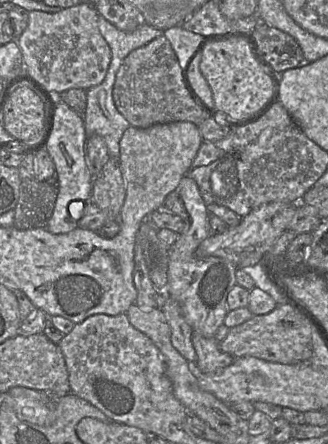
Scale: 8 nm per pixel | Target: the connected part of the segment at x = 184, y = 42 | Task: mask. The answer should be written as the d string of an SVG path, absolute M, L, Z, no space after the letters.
M182 26L166 29L164 36L171 44L183 71L184 84L187 83L189 85L186 78L187 67L197 51L201 50L201 45L205 38L200 34L184 29Z

